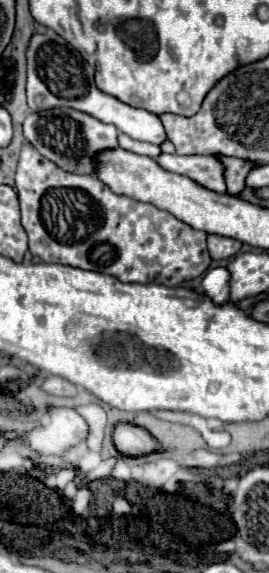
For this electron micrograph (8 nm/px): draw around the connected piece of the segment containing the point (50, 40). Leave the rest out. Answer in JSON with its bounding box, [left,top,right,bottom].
[25,30,167,144]

